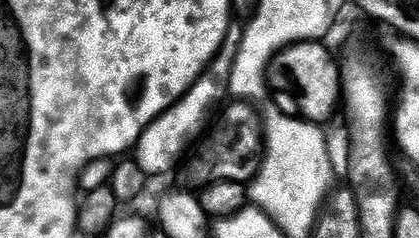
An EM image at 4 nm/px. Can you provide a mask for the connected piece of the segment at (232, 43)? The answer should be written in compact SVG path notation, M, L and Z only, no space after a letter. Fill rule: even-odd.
M237 23L230 24L225 42L221 44L221 51L211 66L211 73L214 73L218 78L209 77L210 75L201 76L166 113L153 120L141 132L141 138L135 146L135 159L139 163L139 167L150 178L157 177L160 173L169 173L173 168L174 172L178 168L179 162L186 156L190 146L202 136L203 130L210 120L209 112L212 111L213 104L221 97L221 81L230 80L242 36L242 26ZM205 120L207 120L206 125Z

